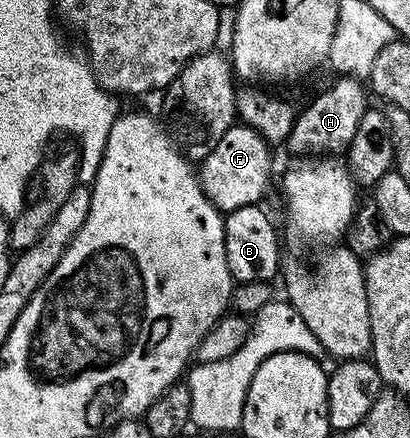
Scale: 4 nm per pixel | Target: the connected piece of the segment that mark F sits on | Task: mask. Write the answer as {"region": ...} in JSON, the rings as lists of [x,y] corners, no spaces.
{"region":[[[235,123],[219,139],[219,144],[199,162],[199,180],[201,190],[209,202],[222,214],[235,211],[239,207],[261,205],[265,192],[269,189],[269,180],[273,177],[273,153],[269,142],[259,135],[250,125]]]}

